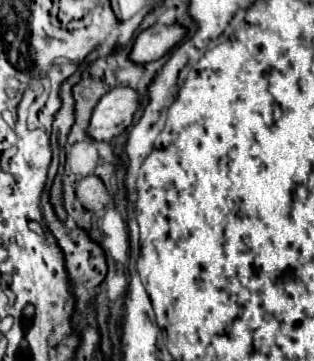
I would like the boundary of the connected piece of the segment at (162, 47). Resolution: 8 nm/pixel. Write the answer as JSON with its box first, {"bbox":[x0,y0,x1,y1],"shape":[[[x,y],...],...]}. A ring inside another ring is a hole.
{"bbox":[130,24,186,64],"shape":[[[178,24],[172,26],[150,26],[144,32],[140,32],[134,40],[130,60],[136,64],[146,64],[152,60],[162,58],[174,44],[178,44],[184,38],[186,30]]]}

